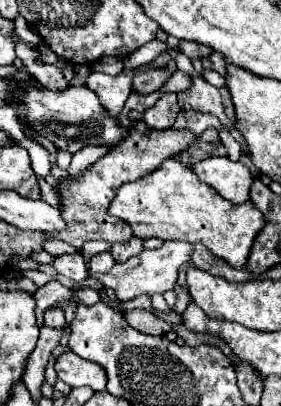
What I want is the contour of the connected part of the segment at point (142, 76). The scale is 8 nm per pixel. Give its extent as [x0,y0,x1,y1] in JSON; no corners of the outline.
[132,67,174,93]

